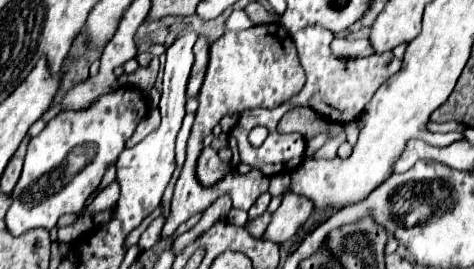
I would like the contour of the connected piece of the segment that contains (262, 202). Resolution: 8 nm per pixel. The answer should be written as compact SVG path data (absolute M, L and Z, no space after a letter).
M266 191L266 193L262 193L256 201L254 201L254 205L250 207L250 211L248 211L248 217L252 219L252 217L256 217L256 215L262 215L264 211L266 211L266 207L268 207L268 203L270 203L270 199L272 199L272 195Z

